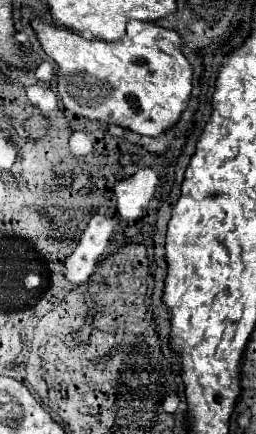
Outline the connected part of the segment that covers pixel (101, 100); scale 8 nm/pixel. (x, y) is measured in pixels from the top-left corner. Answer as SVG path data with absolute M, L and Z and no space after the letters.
M34 17L30 21L44 53L56 63L56 93L60 95L64 107L74 115L96 119L104 123L114 123L124 129L130 129L140 135L156 137L172 127L182 111L188 105L192 91L192 69L186 57L182 55L182 39L178 33L170 29L162 29L154 23L130 21L126 25L126 35L118 41L102 41L102 39L86 39L70 29L56 27L42 17Z

